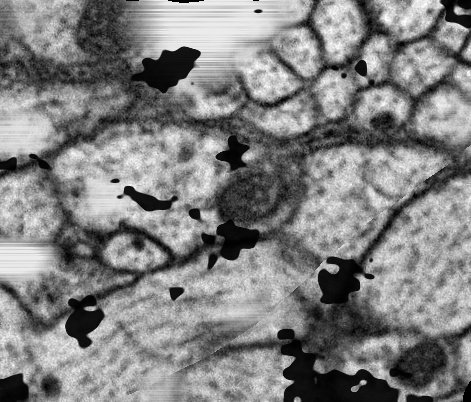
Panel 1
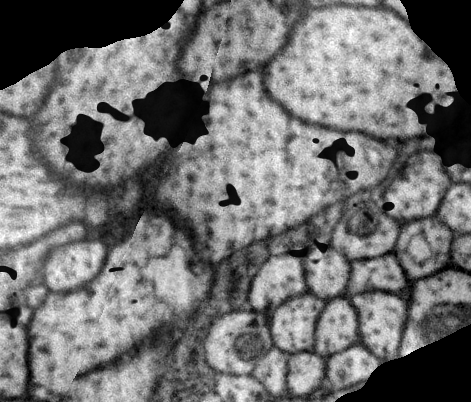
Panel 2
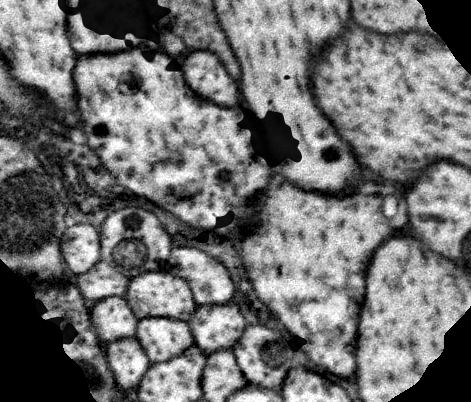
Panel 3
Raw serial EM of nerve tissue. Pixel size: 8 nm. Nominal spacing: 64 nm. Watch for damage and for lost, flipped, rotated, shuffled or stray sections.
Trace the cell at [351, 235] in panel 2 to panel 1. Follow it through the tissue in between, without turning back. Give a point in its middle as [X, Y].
[382, 110]

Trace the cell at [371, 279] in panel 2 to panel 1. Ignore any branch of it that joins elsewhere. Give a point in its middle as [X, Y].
[373, 65]

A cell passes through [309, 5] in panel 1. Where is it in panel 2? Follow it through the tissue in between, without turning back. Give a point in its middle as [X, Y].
[352, 365]

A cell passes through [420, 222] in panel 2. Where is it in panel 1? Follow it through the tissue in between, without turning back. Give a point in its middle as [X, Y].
[421, 64]

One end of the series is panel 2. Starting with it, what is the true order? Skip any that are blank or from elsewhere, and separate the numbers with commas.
2, 3, 1

